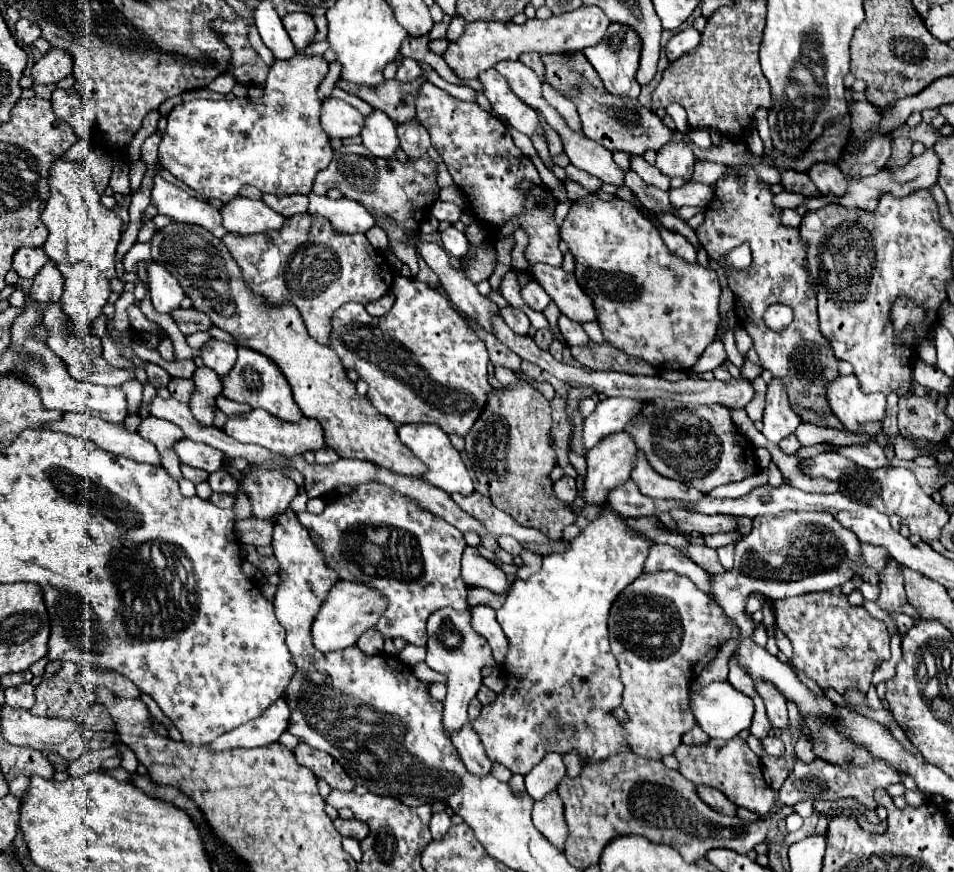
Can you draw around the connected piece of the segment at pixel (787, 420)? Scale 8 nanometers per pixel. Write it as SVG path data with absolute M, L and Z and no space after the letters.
M772 379L768 383L768 393L766 393L766 411L764 411L762 435L768 441L778 445L784 437L792 435L798 425L800 425L800 417L792 411L782 381Z

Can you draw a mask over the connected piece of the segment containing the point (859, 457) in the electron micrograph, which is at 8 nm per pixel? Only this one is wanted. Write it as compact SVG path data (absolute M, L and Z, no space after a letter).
M876 443L838 447L836 451L840 455L844 455L844 457L852 459L860 467L866 467L866 469L880 469L880 467L890 467L892 465L892 461L886 457L884 449L880 445L876 445Z

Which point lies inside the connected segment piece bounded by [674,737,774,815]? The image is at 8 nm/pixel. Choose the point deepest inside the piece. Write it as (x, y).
(731, 766)

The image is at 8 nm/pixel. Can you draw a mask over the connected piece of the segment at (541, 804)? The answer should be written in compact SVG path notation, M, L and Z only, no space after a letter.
M550 791L544 799L534 803L532 821L534 821L534 827L544 837L548 837L556 847L564 849L568 829L566 829L566 823L564 823L562 799L560 799L560 795L556 791Z

